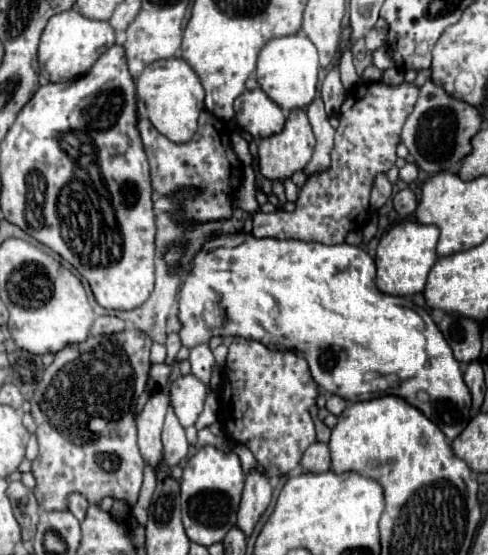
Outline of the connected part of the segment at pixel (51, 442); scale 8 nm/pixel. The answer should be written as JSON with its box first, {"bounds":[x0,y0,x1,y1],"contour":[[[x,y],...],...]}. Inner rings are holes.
{"bounds":[31,329,151,511],"contour":[[[125,329],[113,335],[101,335],[101,337],[89,337],[83,343],[73,343],[67,345],[65,349],[61,349],[55,355],[55,361],[45,369],[41,381],[35,387],[35,395],[31,399],[31,415],[37,423],[37,441],[39,441],[39,457],[33,461],[33,475],[37,479],[37,487],[35,487],[35,497],[39,501],[39,505],[45,511],[63,511],[67,509],[67,495],[77,491],[81,495],[87,497],[89,503],[101,503],[103,497],[115,497],[115,499],[127,499],[129,505],[135,505],[139,489],[141,489],[141,481],[143,481],[143,457],[139,453],[137,447],[137,425],[133,421],[133,409],[137,405],[139,393],[143,393],[143,387],[147,383],[147,375],[149,375],[149,349],[151,349],[151,339],[147,333],[139,331],[139,329]]]}

